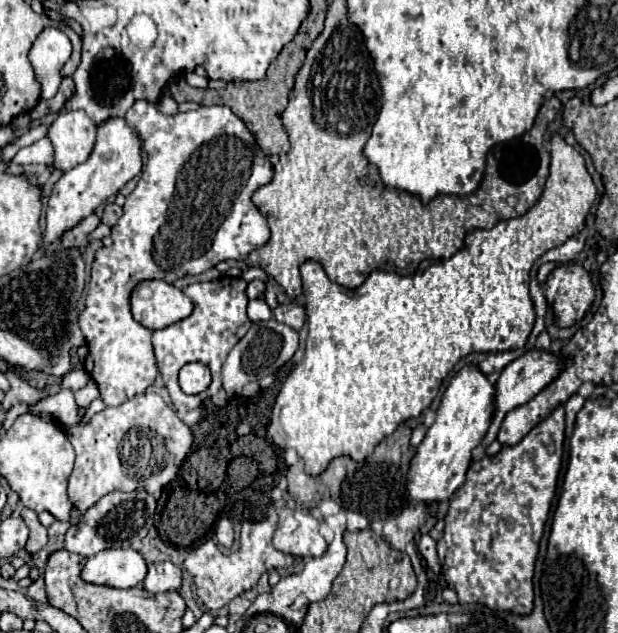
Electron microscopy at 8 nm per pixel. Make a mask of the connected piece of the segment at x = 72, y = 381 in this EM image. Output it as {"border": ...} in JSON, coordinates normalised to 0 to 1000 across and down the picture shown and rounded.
{"border":[[[117,588],[117,591],[104,594],[104,600],[100,600],[97,610],[110,613],[110,616],[129,616],[139,603],[142,603],[142,591],[123,591],[123,588]]]}

